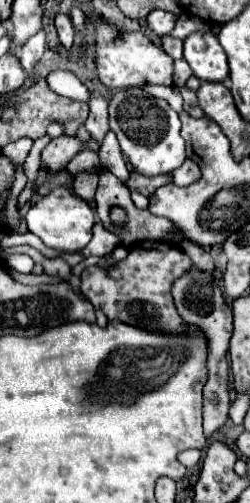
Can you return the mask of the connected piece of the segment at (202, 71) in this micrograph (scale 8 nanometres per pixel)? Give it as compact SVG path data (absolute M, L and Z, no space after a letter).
M194 33L184 41L184 59L202 81L224 81L228 61L222 45L212 33Z

